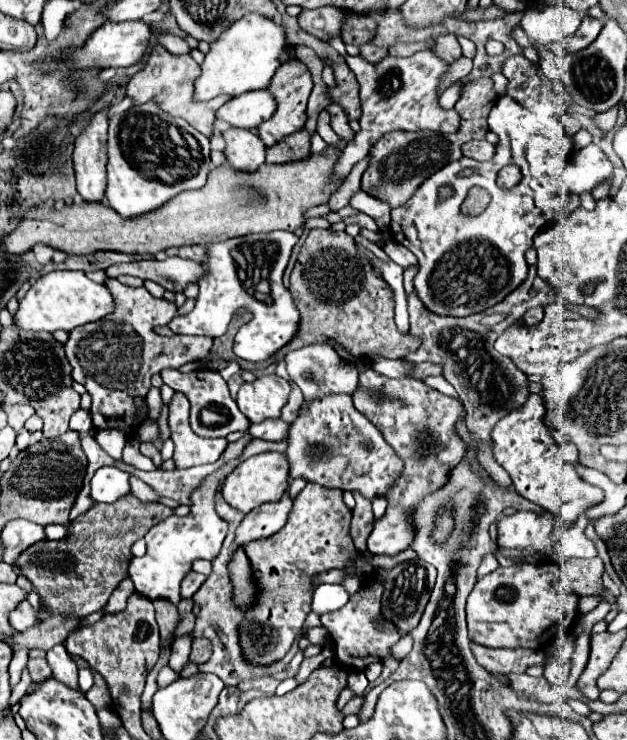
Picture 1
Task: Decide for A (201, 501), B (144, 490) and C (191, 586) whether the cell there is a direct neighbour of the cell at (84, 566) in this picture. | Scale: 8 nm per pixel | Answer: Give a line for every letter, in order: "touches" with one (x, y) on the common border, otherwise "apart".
A: touches (155, 524)
B: touches (141, 500)
C: apart

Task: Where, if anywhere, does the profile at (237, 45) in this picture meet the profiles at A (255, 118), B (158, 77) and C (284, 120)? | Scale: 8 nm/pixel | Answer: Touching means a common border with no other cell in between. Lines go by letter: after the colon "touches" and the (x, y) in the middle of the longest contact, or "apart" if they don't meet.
A: touches (249, 91)
B: touches (208, 99)
C: touches (273, 75)

